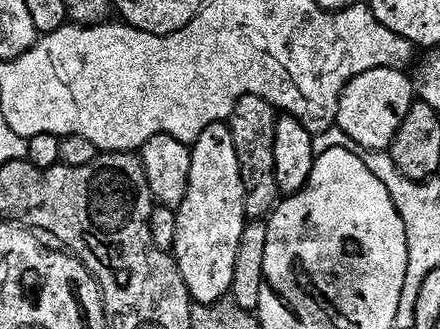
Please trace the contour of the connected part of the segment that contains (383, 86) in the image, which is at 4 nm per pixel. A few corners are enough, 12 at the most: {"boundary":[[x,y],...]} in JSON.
{"boundary":[[401,69],[357,75],[335,124],[353,143],[390,150],[417,100]]}

